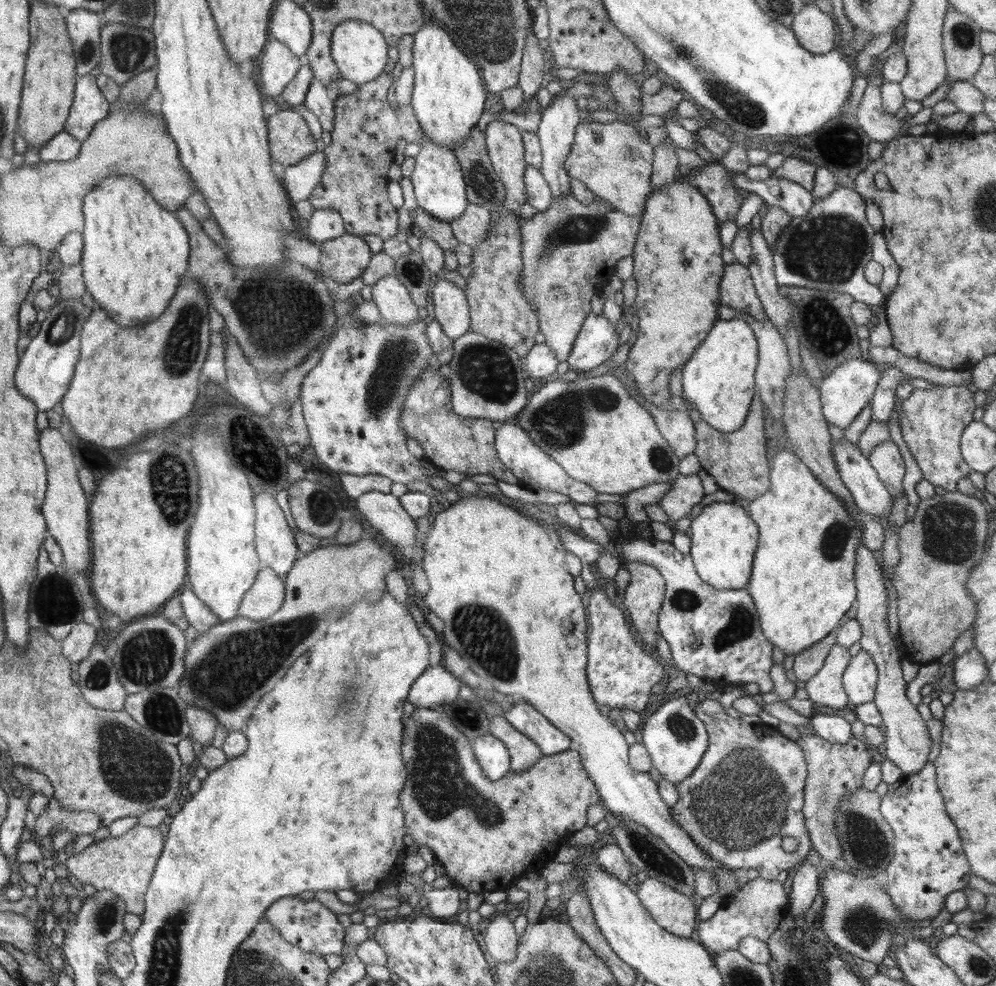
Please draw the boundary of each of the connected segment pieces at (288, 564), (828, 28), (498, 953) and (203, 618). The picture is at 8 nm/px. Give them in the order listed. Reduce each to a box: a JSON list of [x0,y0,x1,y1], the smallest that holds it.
[[255,493,298,578],[789,4,836,54],[484,913,518,963],[176,584,220,635]]

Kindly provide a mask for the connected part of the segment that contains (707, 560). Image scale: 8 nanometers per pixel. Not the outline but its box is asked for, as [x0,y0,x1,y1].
[688,502,759,590]

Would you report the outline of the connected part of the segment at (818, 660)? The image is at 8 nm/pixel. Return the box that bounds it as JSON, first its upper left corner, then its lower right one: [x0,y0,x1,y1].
[788,630,837,684]

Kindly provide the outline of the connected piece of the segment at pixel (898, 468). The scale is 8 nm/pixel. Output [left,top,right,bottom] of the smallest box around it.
[868,444,905,500]

